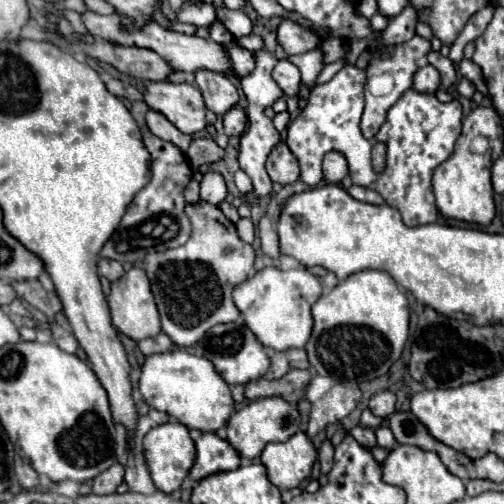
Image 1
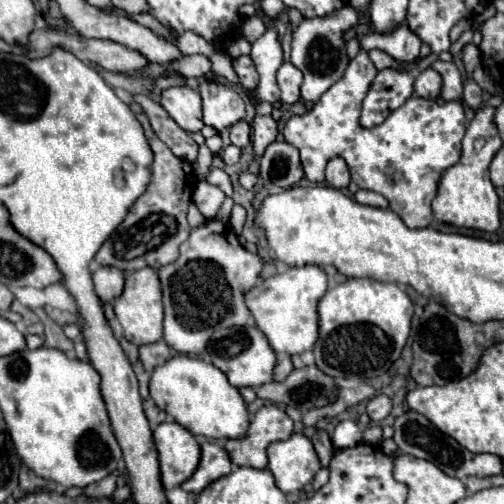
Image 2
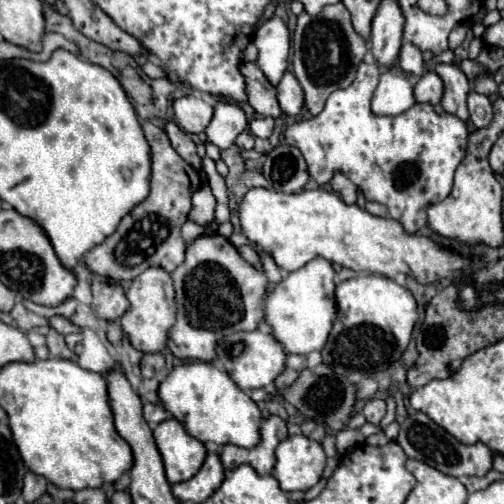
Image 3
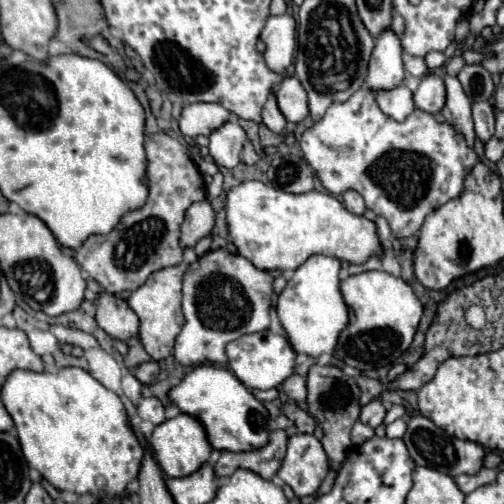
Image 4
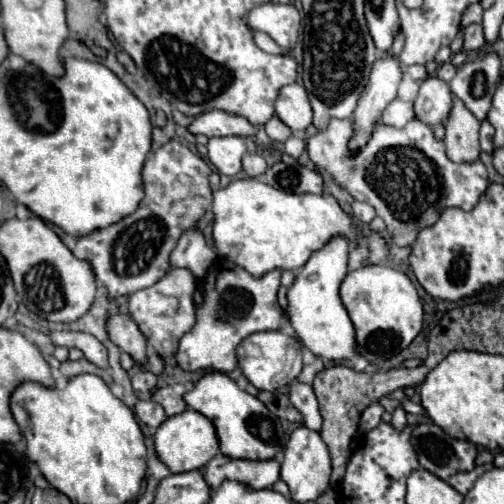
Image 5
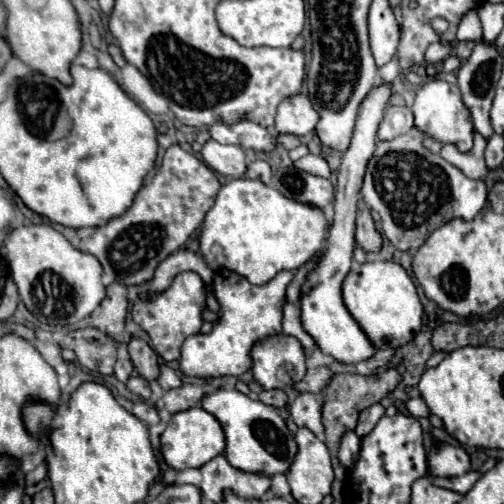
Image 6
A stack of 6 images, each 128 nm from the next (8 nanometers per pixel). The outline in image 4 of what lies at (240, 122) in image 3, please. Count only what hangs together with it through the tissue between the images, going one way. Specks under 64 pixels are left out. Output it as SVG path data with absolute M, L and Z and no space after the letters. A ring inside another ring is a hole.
M236 120L224 122L210 134L210 156L224 168L234 168L240 162L240 150L246 140L246 132Z

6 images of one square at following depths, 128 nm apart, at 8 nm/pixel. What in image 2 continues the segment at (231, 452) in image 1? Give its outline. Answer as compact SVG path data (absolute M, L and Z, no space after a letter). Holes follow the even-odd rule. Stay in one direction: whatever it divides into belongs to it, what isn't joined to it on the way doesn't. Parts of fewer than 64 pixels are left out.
M208 440L200 448L202 448L200 464L198 464L196 472L182 484L184 490L196 492L196 494L200 490L204 490L212 480L218 480L220 476L226 476L228 472L232 472L230 456L222 446L218 446L216 442Z

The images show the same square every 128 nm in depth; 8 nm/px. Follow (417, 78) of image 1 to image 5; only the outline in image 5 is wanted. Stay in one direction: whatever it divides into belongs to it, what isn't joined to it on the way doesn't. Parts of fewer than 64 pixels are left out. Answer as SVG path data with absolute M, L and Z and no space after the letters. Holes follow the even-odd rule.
M428 76L420 84L420 92L414 100L416 118L428 126L444 122L452 108L452 92L448 84L436 76Z

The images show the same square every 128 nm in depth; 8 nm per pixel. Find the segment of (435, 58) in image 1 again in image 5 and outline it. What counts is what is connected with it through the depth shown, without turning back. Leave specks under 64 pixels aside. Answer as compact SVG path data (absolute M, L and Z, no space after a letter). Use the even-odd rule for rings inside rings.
M454 96L454 106L446 120L446 154L454 162L472 162L478 160L480 144L478 144L478 128L480 122L468 112L464 102Z

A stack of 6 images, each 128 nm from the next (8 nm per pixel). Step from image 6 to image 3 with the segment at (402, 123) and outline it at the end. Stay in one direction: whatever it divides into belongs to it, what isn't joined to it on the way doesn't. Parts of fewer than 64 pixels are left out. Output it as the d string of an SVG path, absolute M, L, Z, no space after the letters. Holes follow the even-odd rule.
M386 72L380 76L372 96L372 112L376 116L396 116L406 112L412 104L416 104L412 84L404 76L396 72Z

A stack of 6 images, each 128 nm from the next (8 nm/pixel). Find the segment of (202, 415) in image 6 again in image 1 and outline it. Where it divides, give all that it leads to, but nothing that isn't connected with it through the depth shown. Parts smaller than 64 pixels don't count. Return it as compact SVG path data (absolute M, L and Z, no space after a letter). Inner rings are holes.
M180 422L160 424L144 436L142 448L144 448L146 468L148 468L154 484L156 484L156 488L160 492L166 492L166 494L172 494L174 490L180 490L180 486L182 486L182 482L184 482L184 478L186 478L186 474L192 468L194 458L196 458L196 448L194 448L192 438L188 436L188 428Z

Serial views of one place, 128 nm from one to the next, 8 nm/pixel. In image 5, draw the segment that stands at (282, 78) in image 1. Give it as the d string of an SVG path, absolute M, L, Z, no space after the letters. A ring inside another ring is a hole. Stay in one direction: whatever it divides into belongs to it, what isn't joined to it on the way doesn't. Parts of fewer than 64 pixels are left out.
M294 82L280 90L276 98L276 116L292 130L306 130L312 124L312 108L302 84Z

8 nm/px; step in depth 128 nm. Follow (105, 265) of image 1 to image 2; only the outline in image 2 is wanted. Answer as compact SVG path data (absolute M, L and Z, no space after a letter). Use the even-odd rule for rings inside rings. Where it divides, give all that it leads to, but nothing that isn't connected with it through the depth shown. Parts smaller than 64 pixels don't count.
M100 266L94 276L94 288L102 302L114 302L116 296L120 296L124 288L124 272L114 266Z

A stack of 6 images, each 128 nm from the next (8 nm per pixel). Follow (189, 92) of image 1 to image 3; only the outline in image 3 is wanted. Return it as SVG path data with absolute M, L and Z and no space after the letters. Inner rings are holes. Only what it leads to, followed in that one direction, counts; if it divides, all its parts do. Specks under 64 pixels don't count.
M194 94L176 98L172 102L172 108L174 108L176 124L188 134L200 134L212 118L212 104L204 102Z

